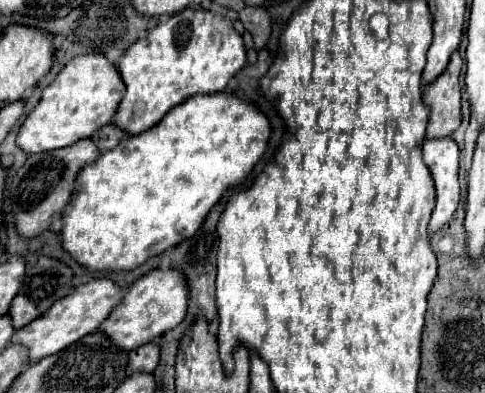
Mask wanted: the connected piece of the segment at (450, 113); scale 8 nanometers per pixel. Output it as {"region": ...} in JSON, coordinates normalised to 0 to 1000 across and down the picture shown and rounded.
{"region":[[[944,135],[928,150],[915,196],[903,196],[887,226],[870,232],[870,257],[887,282],[878,349],[928,349],[948,318],[948,181],[953,150]]]}

